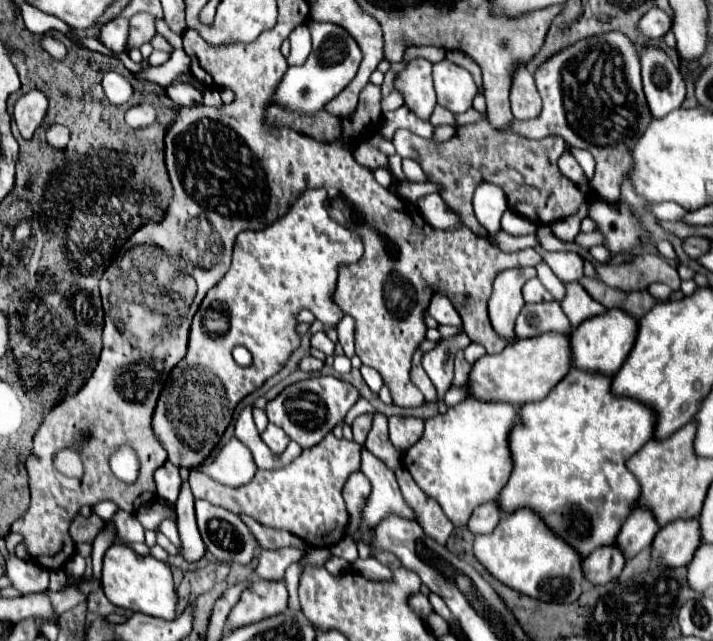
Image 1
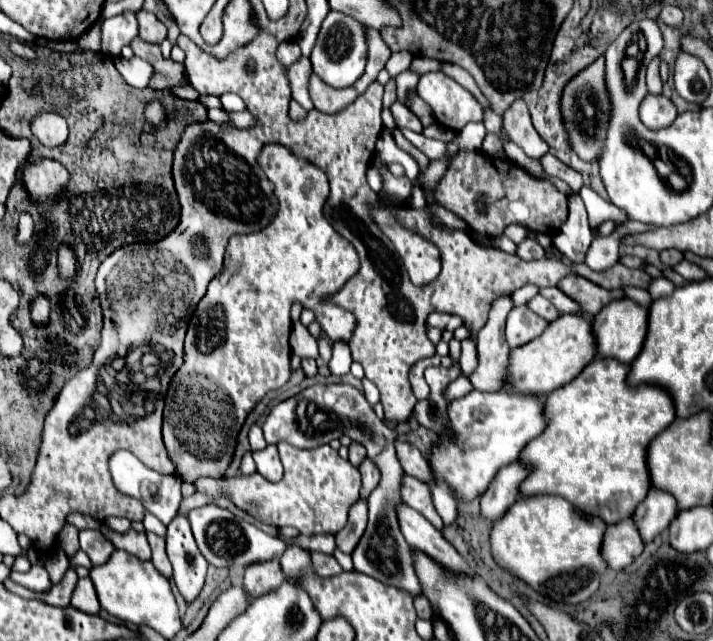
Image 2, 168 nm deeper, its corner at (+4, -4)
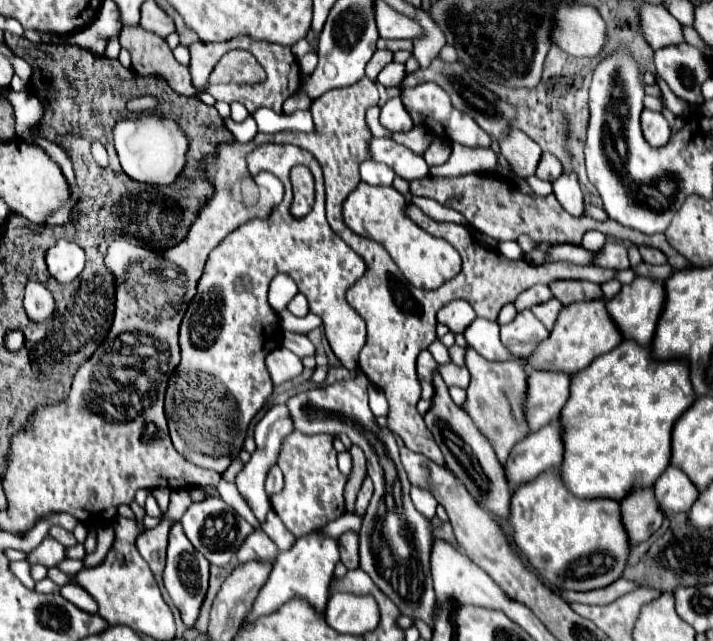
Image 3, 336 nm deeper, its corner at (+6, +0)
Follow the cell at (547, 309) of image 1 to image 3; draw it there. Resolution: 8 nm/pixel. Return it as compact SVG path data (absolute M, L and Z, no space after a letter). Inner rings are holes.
M530 310L520 312L514 322L500 328L502 344L518 358L530 358L538 344L548 338L548 334L550 332Z

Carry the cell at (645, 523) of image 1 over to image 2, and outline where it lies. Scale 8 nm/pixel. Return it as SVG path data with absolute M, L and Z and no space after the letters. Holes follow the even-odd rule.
M650 490L644 502L632 514L632 520L644 542L652 542L662 530L668 528L676 516L676 500L662 490Z

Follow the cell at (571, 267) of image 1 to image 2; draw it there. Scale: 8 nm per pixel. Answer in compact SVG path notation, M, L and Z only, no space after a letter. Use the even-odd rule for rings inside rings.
M578 194L568 196L568 202L570 202L570 214L568 214L566 224L554 234L554 244L574 264L582 264L586 260L586 252L588 252L594 236L592 236L586 208L584 208L580 196Z

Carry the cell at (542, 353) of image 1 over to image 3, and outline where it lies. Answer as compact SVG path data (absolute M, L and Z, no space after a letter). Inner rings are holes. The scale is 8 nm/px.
M584 300L576 302L572 306L562 308L554 330L550 332L550 338L546 338L532 358L528 358L530 368L534 370L556 370L566 374L576 374L584 370L594 358L602 356L604 352L610 352L616 348L624 338L620 330L616 330L616 322L606 310L606 300Z

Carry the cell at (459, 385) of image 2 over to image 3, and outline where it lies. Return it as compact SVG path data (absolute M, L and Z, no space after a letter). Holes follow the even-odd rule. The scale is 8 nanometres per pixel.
M440 364L438 366L438 374L442 376L442 380L446 382L446 386L458 386L458 388L468 388L470 384L470 374L464 366L456 366L456 364Z

